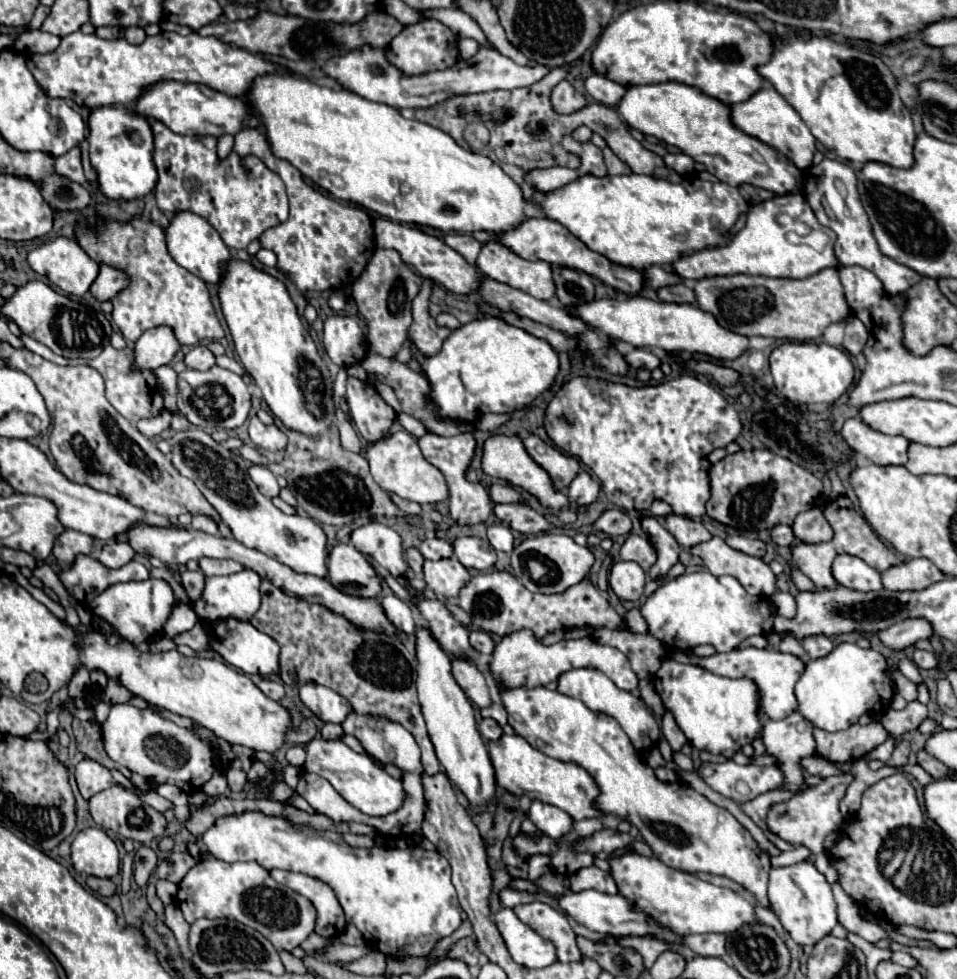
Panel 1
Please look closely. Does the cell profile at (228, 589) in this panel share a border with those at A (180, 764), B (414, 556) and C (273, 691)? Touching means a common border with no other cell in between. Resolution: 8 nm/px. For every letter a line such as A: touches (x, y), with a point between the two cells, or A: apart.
A: apart
B: apart
C: apart

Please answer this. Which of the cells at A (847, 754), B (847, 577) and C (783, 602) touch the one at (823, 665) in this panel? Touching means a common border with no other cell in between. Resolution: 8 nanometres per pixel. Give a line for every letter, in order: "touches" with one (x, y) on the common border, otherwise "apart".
A: touches (835, 731)
B: apart
C: apart

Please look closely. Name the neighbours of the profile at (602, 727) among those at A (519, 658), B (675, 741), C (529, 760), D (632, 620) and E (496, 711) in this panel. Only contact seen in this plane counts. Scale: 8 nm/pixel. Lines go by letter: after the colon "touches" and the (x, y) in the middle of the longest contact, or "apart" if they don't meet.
A: touches (523, 687)
B: apart
C: touches (566, 762)
D: apart
E: touches (504, 707)

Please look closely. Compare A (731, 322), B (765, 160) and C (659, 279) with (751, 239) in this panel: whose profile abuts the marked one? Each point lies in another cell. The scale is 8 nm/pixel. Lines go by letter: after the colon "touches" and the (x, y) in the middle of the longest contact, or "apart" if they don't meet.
A: touches (765, 275)
B: touches (787, 193)
C: touches (675, 273)

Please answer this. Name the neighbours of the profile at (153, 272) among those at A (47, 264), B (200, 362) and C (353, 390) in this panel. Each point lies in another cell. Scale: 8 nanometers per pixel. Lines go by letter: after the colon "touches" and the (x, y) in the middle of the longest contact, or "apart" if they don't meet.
A: touches (85, 251)
B: touches (196, 345)
C: apart

